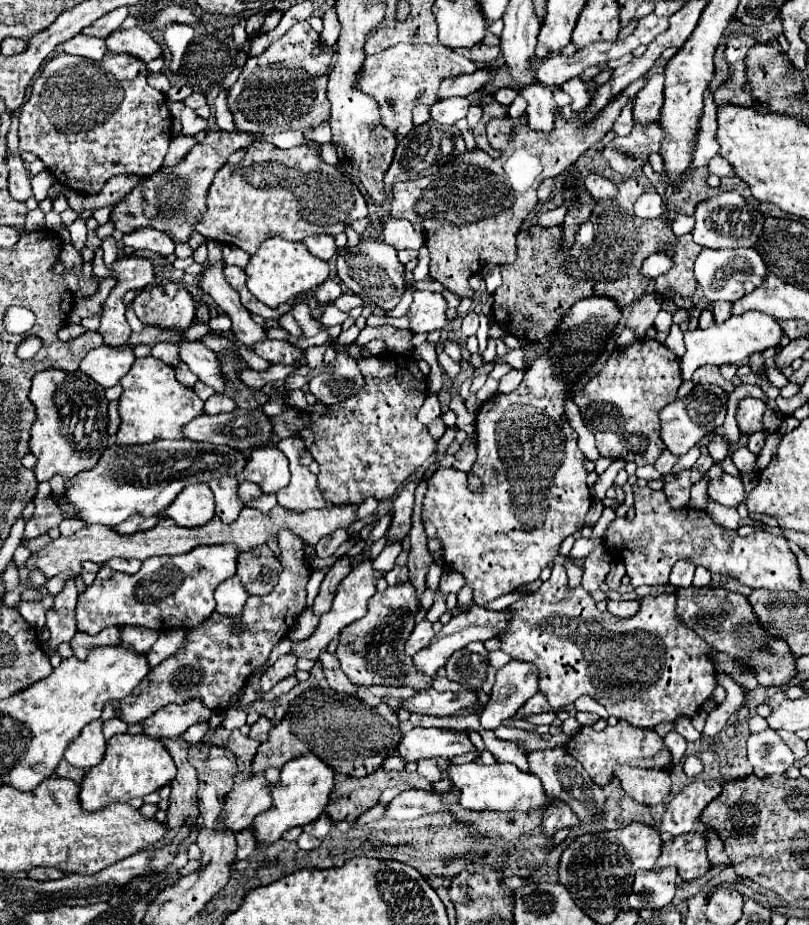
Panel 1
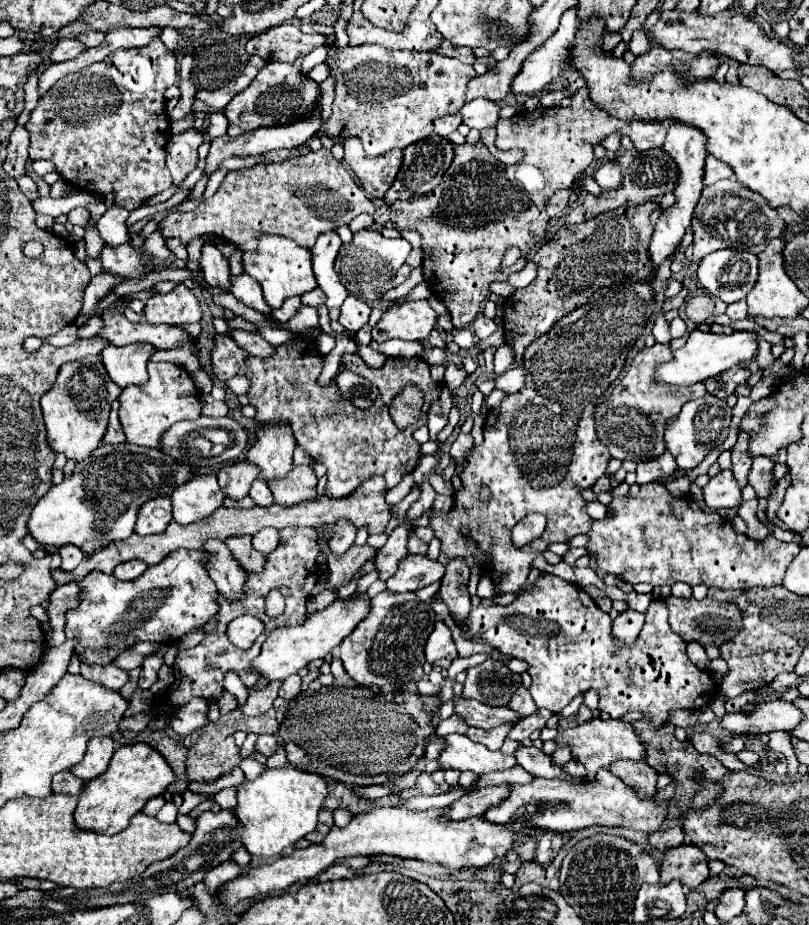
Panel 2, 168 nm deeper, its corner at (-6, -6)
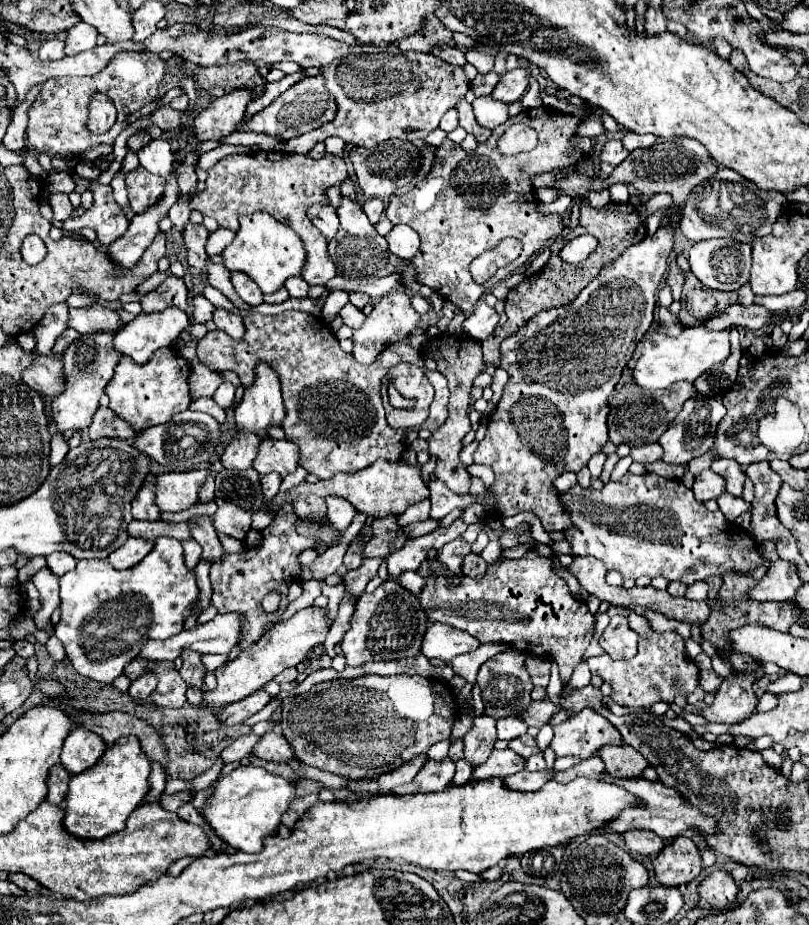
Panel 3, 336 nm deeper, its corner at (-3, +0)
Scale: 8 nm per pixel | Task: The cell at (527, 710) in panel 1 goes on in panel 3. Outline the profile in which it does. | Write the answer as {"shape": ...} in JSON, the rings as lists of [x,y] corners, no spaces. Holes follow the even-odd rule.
{"shape":[[[500,719],[496,727],[498,727],[498,739],[504,739],[504,741],[510,741],[528,731],[528,725],[520,719]]]}

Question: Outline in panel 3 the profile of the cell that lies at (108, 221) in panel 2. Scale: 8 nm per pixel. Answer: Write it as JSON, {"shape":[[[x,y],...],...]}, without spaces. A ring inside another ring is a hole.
{"shape":[[[118,171],[118,173],[114,175],[110,187],[114,189],[114,199],[116,199],[116,203],[126,209],[126,207],[128,207],[128,197],[126,197],[126,183],[124,183],[124,177],[126,177],[126,175],[124,175],[122,171]]]}

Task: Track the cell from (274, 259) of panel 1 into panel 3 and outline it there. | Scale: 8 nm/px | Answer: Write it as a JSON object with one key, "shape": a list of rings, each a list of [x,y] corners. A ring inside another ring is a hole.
{"shape":[[[252,213],[240,217],[240,229],[234,241],[222,251],[222,263],[228,271],[242,271],[252,277],[262,293],[274,293],[292,275],[300,275],[306,261],[306,251],[300,237],[268,213]]]}

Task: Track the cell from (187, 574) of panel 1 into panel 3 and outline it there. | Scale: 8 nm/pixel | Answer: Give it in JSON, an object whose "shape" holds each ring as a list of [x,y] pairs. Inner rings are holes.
{"shape":[[[160,537],[154,541],[154,549],[150,551],[150,555],[136,567],[130,567],[126,571],[114,569],[108,561],[86,559],[78,561],[74,571],[68,571],[64,577],[60,577],[62,619],[58,621],[54,635],[62,641],[68,659],[82,677],[112,685],[112,681],[122,673],[122,669],[140,655],[146,641],[168,639],[170,635],[182,631],[182,625],[190,615],[190,609],[196,599],[196,577],[184,565],[184,551],[180,541],[172,537]]]}

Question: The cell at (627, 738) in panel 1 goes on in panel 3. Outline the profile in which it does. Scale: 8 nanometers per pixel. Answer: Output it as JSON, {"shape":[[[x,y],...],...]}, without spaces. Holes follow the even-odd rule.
{"shape":[[[582,709],[568,721],[554,727],[552,749],[558,757],[576,755],[588,759],[604,745],[624,743],[616,727],[592,709]]]}

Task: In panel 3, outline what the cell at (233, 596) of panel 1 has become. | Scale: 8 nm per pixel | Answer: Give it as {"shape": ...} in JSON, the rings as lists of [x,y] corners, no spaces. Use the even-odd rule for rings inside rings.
{"shape":[[[200,515],[200,517],[192,517],[188,519],[188,523],[192,523],[192,537],[202,545],[204,553],[202,559],[208,561],[216,561],[220,557],[226,555],[226,551],[222,549],[218,537],[216,537],[216,529],[212,527],[212,517],[208,515]]]}

